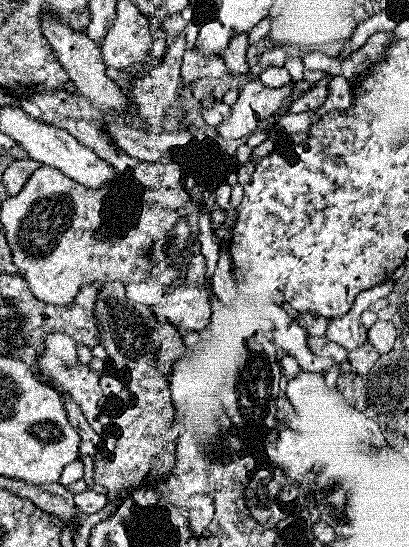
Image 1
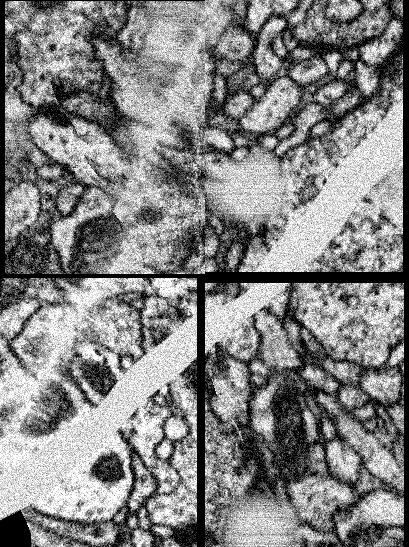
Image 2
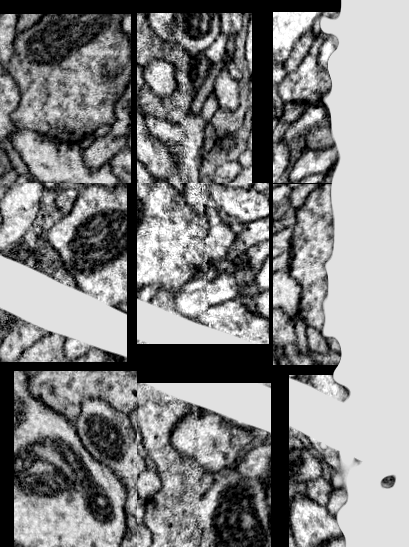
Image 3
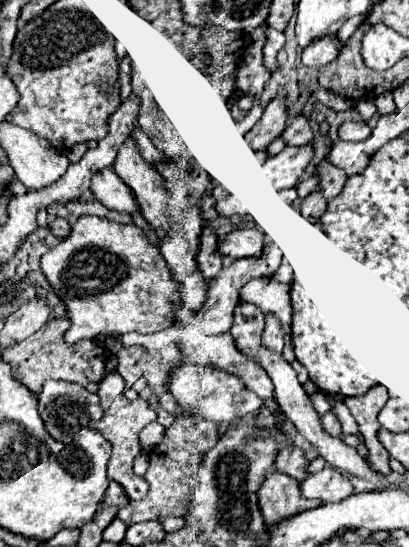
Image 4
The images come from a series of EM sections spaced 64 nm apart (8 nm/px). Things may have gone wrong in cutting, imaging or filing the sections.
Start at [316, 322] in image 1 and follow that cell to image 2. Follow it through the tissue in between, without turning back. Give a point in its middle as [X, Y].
[345, 372]

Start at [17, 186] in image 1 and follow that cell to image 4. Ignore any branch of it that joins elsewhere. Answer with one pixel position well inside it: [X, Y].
[61, 228]

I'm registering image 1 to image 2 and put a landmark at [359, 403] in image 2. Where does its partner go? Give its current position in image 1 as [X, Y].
[323, 352]

